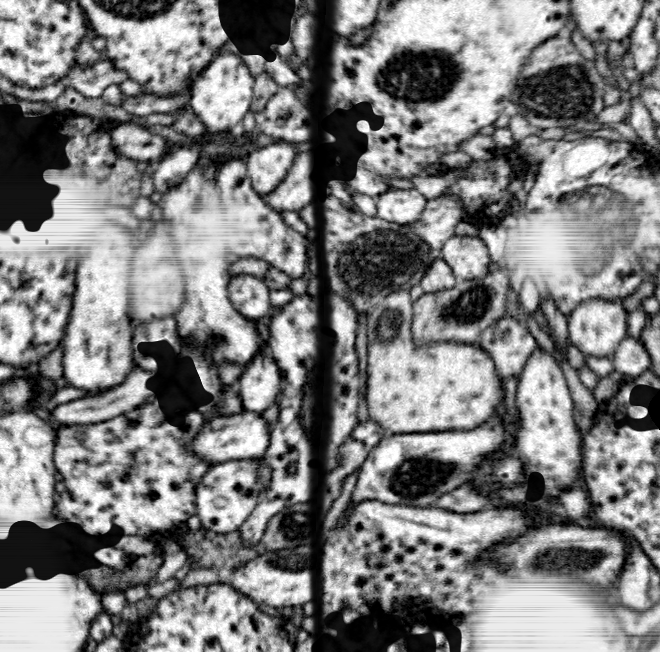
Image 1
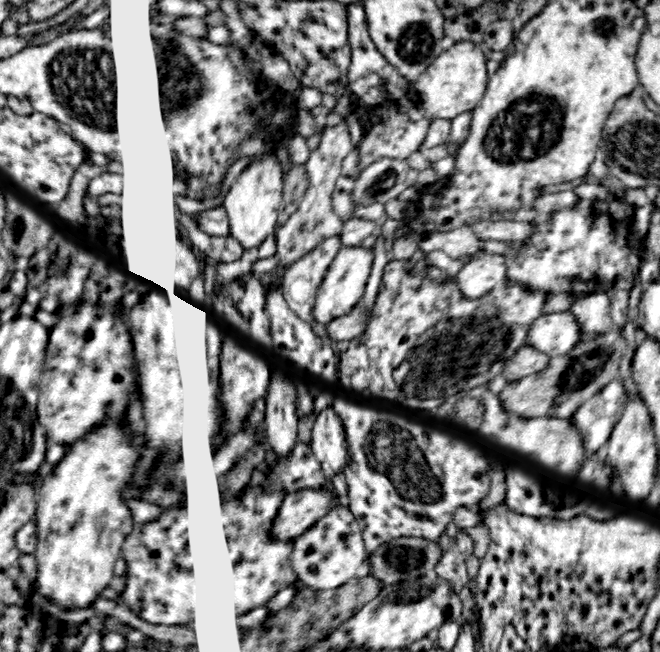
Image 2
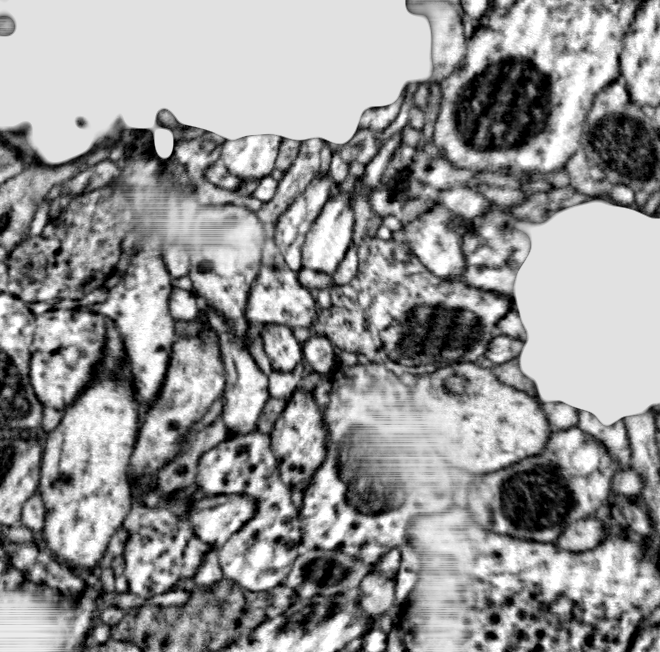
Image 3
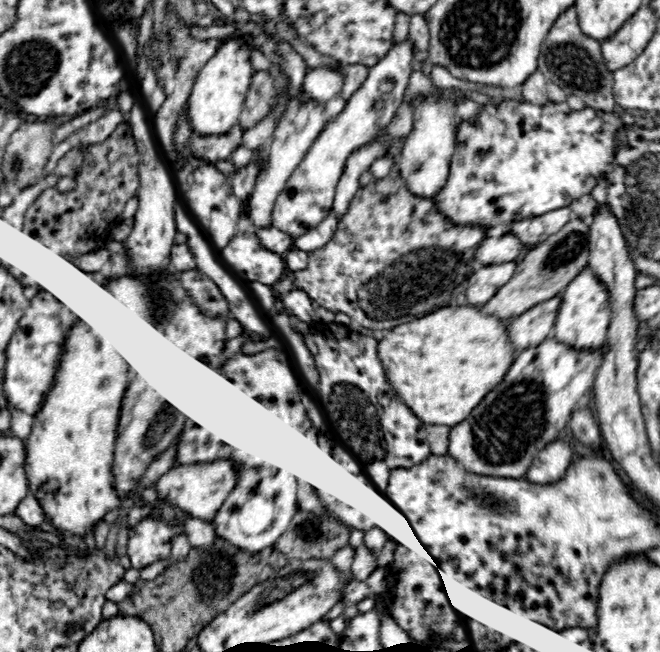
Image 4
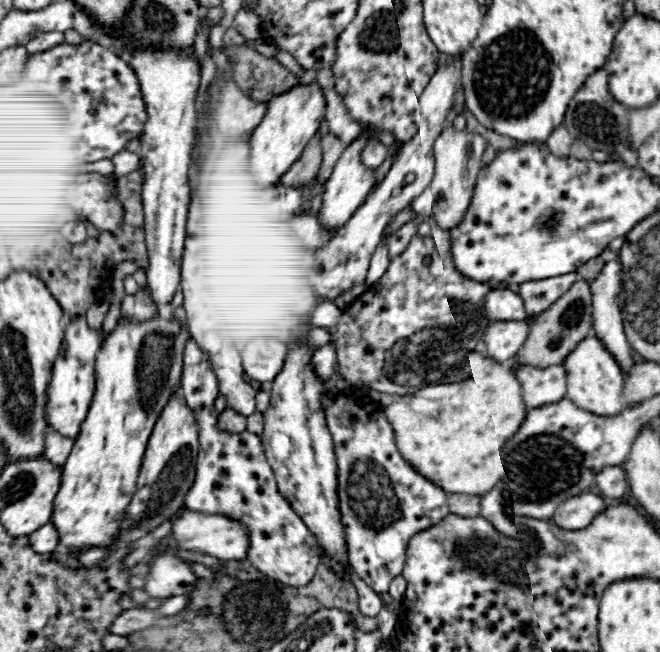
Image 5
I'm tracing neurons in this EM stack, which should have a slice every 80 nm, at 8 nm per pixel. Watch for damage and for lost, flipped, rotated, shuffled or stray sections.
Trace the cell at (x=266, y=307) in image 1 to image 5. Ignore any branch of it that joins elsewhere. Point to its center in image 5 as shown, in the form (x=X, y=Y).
(x=263, y=358)

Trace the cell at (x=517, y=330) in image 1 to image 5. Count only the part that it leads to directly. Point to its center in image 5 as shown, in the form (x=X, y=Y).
(x=541, y=387)

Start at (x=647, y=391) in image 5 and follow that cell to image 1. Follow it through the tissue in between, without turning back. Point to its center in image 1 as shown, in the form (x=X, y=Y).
(x=597, y=328)

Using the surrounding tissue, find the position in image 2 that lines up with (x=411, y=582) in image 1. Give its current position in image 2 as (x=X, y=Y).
(x=561, y=608)

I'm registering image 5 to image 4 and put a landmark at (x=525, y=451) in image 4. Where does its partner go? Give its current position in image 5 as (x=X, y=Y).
(x=549, y=500)

